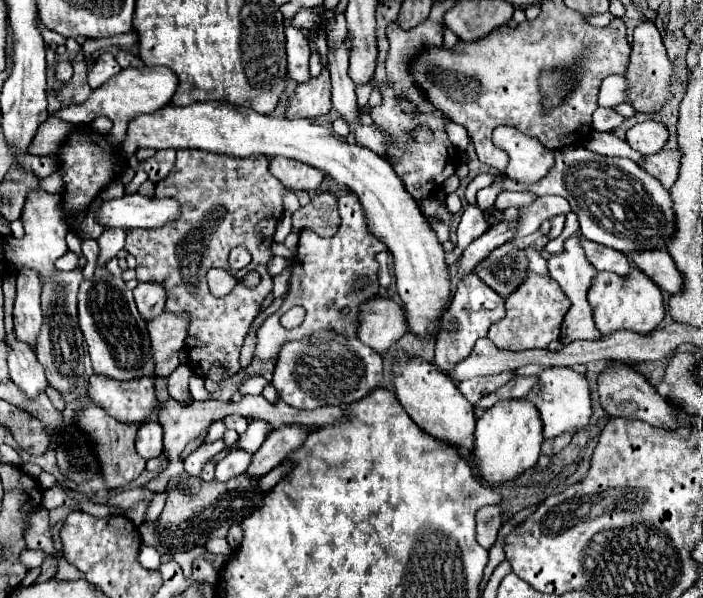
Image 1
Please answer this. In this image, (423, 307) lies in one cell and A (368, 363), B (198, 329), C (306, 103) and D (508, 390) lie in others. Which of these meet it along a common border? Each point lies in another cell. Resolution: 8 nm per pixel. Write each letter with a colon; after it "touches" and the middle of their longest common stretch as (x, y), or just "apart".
A: apart
B: touches (224, 155)
C: touches (300, 118)
D: apart

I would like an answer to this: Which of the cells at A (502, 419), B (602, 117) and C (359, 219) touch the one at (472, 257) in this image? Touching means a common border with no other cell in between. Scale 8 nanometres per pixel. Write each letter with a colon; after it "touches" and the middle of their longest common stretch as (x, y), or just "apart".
A: apart
B: apart
C: apart

